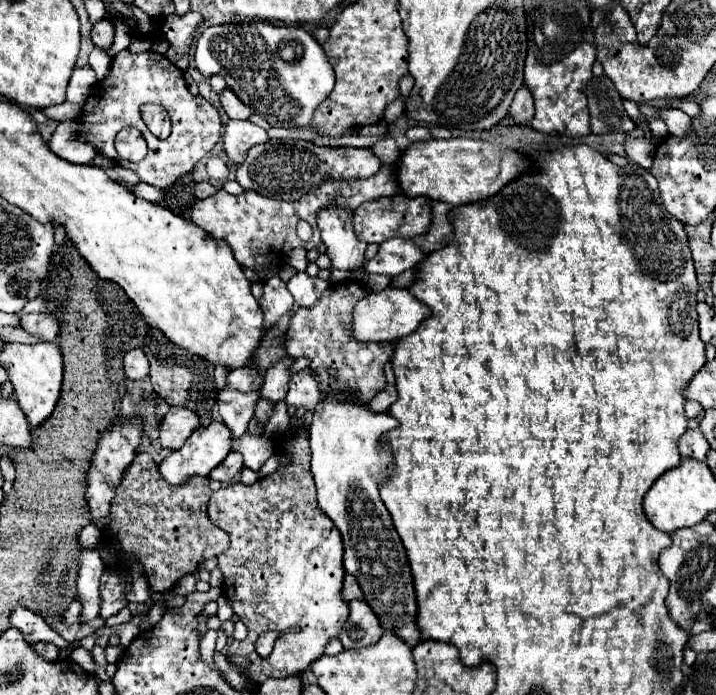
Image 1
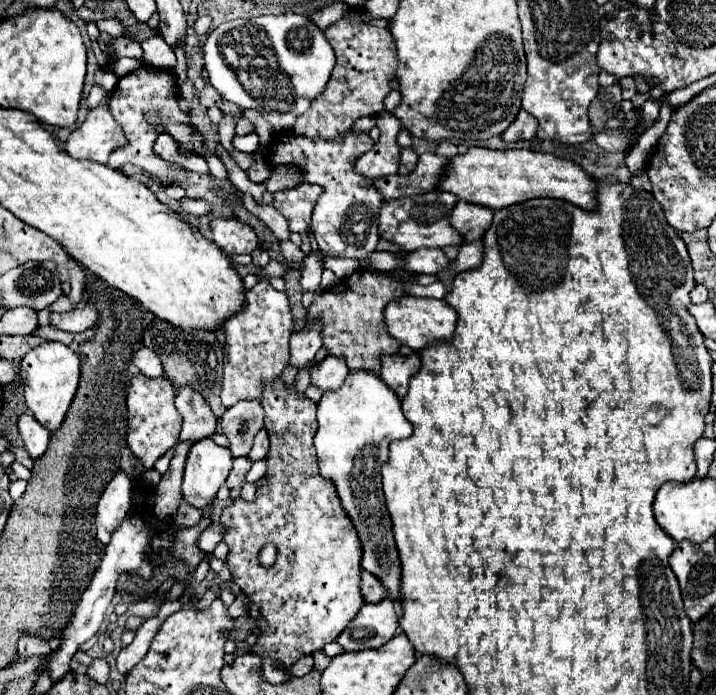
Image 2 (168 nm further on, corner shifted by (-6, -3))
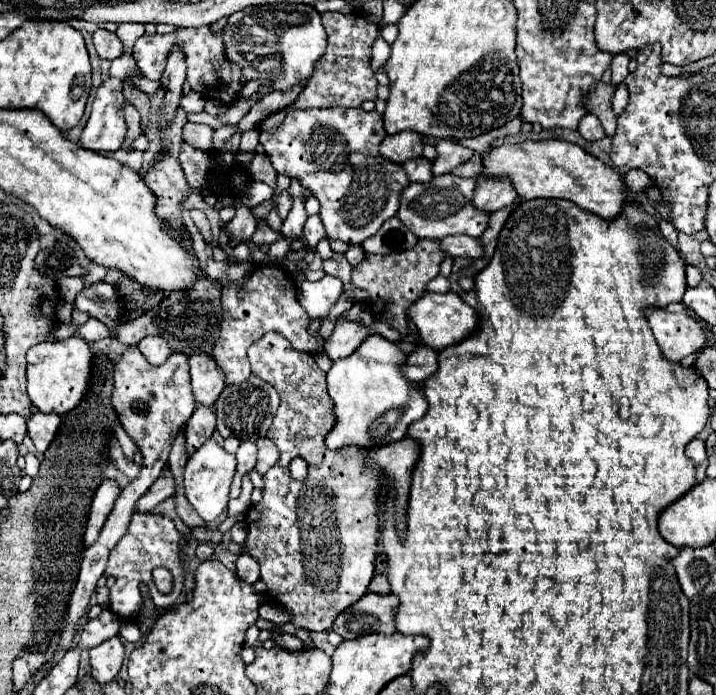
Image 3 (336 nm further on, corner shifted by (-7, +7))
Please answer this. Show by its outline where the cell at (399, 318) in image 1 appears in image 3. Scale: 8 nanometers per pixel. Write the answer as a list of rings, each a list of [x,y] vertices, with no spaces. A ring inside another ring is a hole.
[[[425,292],[417,302],[411,304],[409,316],[413,318],[423,342],[437,350],[459,344],[479,328],[479,314],[469,304],[465,304],[455,292],[447,292],[447,294]]]

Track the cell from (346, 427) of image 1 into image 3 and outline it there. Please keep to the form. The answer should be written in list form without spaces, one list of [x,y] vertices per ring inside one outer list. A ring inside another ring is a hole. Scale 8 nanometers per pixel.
[[[375,334],[369,336],[351,356],[333,364],[327,372],[327,386],[329,396],[335,402],[337,424],[325,440],[329,450],[343,446],[377,448],[401,440],[407,434],[407,428],[425,416],[429,406],[427,398],[421,384],[405,380],[401,372],[405,360],[407,352],[403,352],[395,342]]]

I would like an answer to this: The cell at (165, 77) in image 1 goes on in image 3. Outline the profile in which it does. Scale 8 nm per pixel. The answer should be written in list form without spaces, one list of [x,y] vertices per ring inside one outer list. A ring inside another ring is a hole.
[[[125,104],[125,122],[129,126],[129,132],[123,146],[133,146],[133,140],[141,134],[141,128],[139,128],[139,112],[131,104]]]

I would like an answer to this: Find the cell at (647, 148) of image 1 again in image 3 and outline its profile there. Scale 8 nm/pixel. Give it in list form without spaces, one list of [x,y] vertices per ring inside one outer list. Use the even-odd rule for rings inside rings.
[[[587,112],[587,116],[583,116],[577,130],[585,140],[591,140],[591,142],[605,138],[605,132],[603,132],[603,128],[599,124],[599,118],[595,114],[591,114],[591,112]]]

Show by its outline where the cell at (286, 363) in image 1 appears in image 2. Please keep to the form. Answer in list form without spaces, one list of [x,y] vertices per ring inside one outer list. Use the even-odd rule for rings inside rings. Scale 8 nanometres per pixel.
[[[306,324],[298,334],[290,336],[290,360],[288,368],[296,368],[298,372],[310,366],[316,352],[322,348],[322,340],[318,336],[318,326]]]

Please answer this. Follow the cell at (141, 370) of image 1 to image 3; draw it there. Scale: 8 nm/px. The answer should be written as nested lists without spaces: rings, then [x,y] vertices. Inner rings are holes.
[[[147,336],[137,344],[137,348],[155,366],[163,364],[171,354],[171,348],[167,348],[167,342],[161,336]]]

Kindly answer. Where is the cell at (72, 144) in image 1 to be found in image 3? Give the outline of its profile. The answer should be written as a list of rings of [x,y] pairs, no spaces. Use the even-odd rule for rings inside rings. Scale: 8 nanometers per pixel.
[[[109,78],[97,90],[91,118],[81,134],[81,146],[105,154],[119,150],[127,134],[123,106],[123,82]]]

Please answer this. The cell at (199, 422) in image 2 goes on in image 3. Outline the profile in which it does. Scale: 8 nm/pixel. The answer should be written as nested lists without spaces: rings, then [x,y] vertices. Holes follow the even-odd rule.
[[[203,352],[191,356],[189,366],[191,366],[193,396],[195,396],[197,404],[213,406],[215,400],[219,398],[221,390],[225,388],[223,372],[219,372],[219,366],[213,360],[213,356],[203,356]]]

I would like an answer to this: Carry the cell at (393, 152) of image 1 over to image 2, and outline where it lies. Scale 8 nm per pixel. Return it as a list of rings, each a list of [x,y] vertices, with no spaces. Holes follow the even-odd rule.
[[[402,148],[400,150],[400,168],[398,168],[398,174],[408,174],[410,170],[414,170],[416,160],[418,160],[416,152],[412,152],[410,148]]]

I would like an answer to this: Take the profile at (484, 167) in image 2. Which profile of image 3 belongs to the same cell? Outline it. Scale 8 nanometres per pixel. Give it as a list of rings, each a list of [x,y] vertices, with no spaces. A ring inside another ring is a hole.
[[[545,140],[495,146],[487,156],[483,156],[483,166],[483,176],[509,176],[517,194],[525,200],[563,198],[607,220],[619,216],[623,204],[627,202],[627,190],[621,174],[573,142]]]

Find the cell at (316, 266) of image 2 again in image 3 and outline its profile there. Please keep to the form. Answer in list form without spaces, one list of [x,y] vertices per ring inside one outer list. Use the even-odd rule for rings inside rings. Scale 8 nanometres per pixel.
[[[319,214],[315,216],[309,216],[307,222],[305,222],[305,228],[303,228],[303,236],[307,238],[309,242],[309,248],[315,248],[317,242],[321,238],[325,238],[325,232],[323,232],[323,222],[319,220]]]

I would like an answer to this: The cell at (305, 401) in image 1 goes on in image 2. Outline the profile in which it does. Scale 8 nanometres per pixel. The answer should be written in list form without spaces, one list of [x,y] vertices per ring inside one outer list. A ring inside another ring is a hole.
[[[326,356],[320,364],[310,368],[310,382],[322,392],[338,390],[338,386],[342,386],[342,382],[346,380],[346,376],[348,376],[346,362],[336,356]]]

